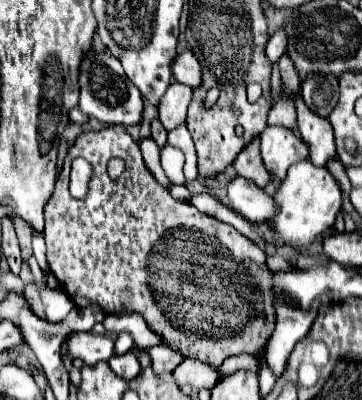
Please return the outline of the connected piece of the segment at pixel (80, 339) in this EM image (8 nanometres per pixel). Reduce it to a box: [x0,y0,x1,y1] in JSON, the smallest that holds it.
[68,332,114,364]

